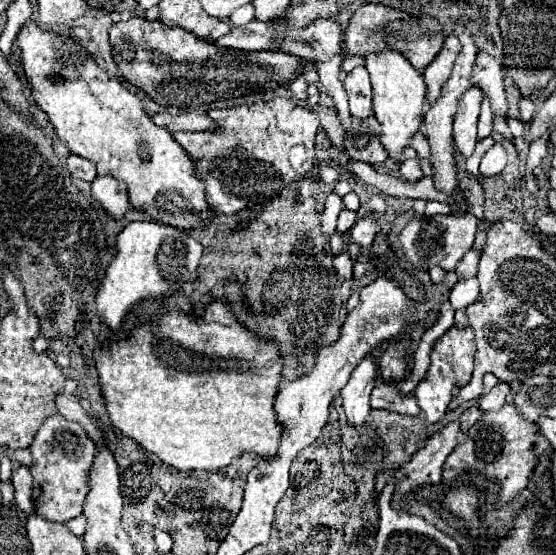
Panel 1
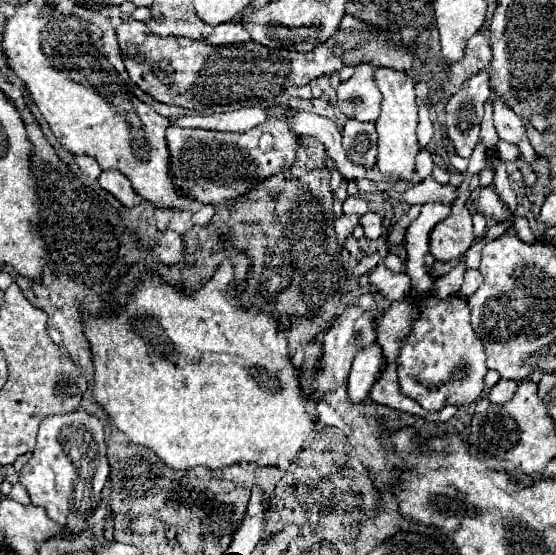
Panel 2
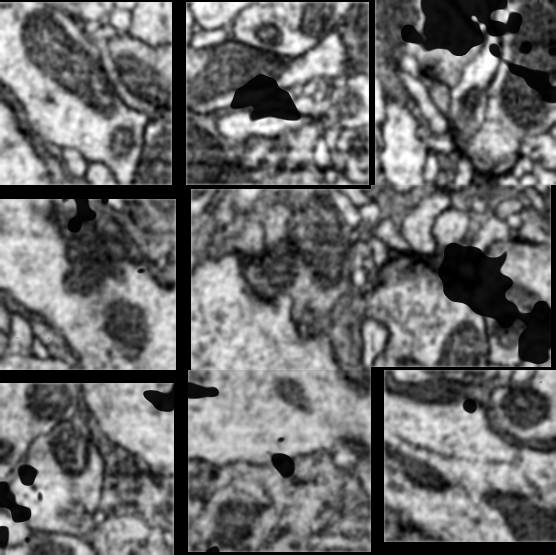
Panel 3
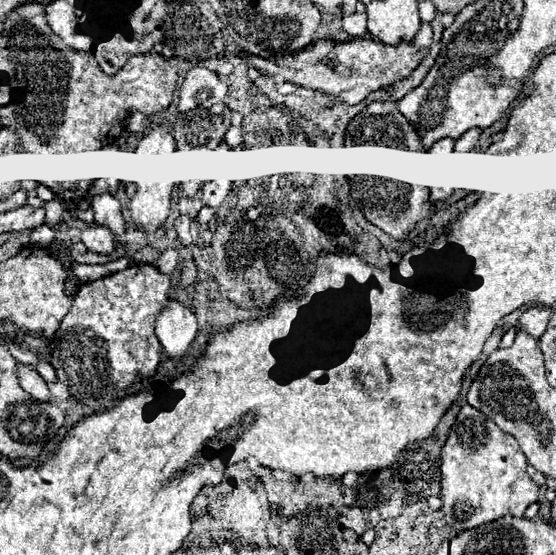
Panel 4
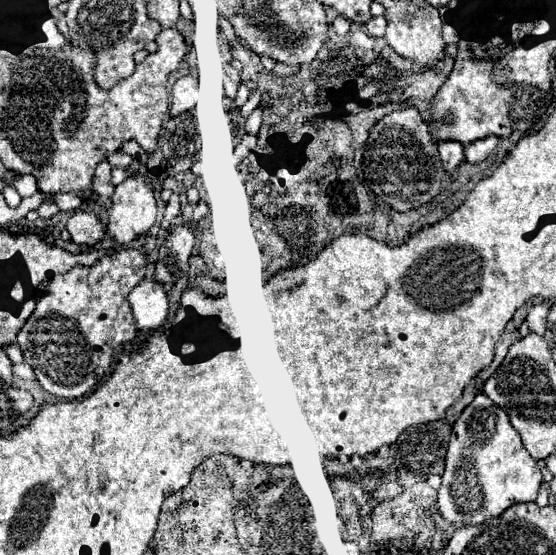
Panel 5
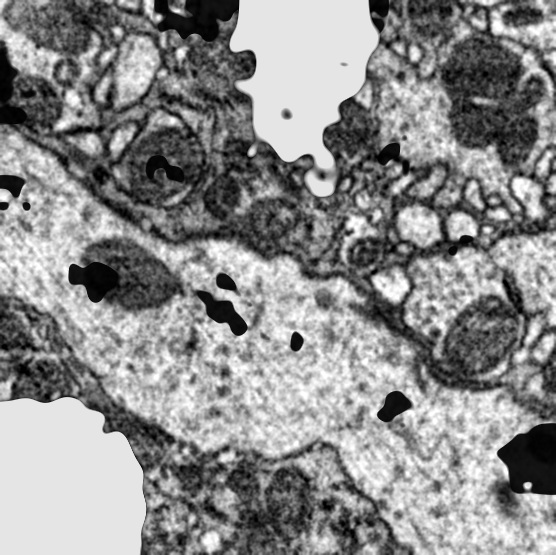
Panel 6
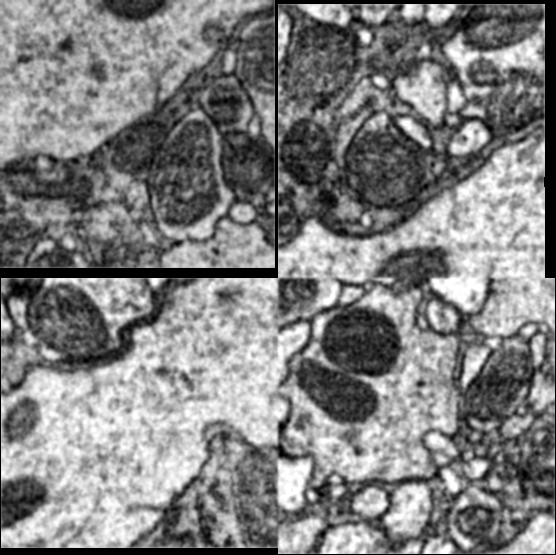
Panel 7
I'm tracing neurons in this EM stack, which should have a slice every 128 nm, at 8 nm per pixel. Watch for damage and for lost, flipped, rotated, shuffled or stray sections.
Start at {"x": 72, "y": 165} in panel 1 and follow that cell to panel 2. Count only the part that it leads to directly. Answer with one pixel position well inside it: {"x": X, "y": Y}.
{"x": 91, "y": 169}

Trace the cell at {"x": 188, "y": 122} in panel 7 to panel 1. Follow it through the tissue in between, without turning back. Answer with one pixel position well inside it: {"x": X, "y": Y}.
{"x": 63, "y": 452}

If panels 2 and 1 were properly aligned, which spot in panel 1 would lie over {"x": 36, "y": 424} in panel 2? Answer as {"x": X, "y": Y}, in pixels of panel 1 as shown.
{"x": 36, "y": 424}

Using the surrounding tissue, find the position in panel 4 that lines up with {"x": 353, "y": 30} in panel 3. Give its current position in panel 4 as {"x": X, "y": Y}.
{"x": 200, "y": 25}

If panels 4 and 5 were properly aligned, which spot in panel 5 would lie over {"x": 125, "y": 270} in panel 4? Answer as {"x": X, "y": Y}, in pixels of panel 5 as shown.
{"x": 109, "y": 262}

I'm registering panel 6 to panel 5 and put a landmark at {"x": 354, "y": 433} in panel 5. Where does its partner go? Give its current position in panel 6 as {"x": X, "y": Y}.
{"x": 208, "y": 435}

